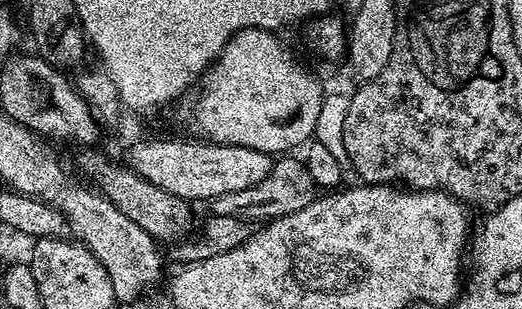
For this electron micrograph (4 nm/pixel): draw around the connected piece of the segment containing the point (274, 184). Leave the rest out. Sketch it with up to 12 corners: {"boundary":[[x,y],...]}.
{"boundary":[[280,155],[249,190],[210,201],[217,216],[270,222],[315,200],[306,163]]}

